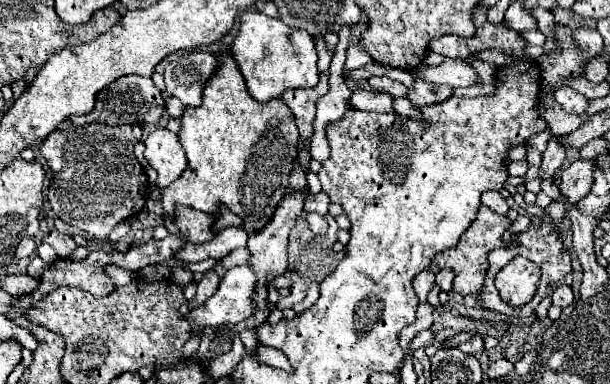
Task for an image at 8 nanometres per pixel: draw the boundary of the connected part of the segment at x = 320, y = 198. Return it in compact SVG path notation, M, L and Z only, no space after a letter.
M319 192L319 194L309 194L303 208L305 208L305 212L319 212L321 216L325 216L329 204L331 204L329 196L325 192Z

